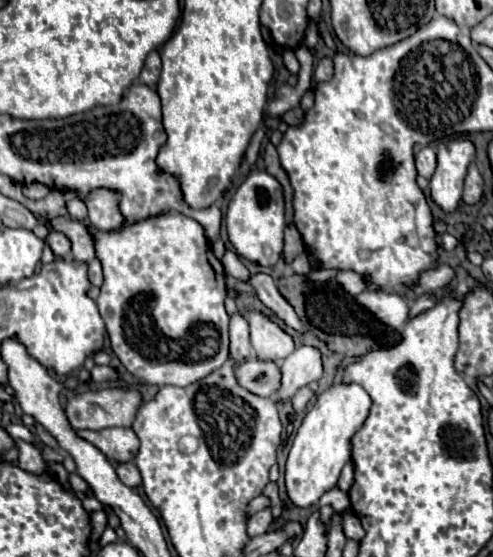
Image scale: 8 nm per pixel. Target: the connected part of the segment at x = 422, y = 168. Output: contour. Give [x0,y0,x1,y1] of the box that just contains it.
[416,147,436,179]

